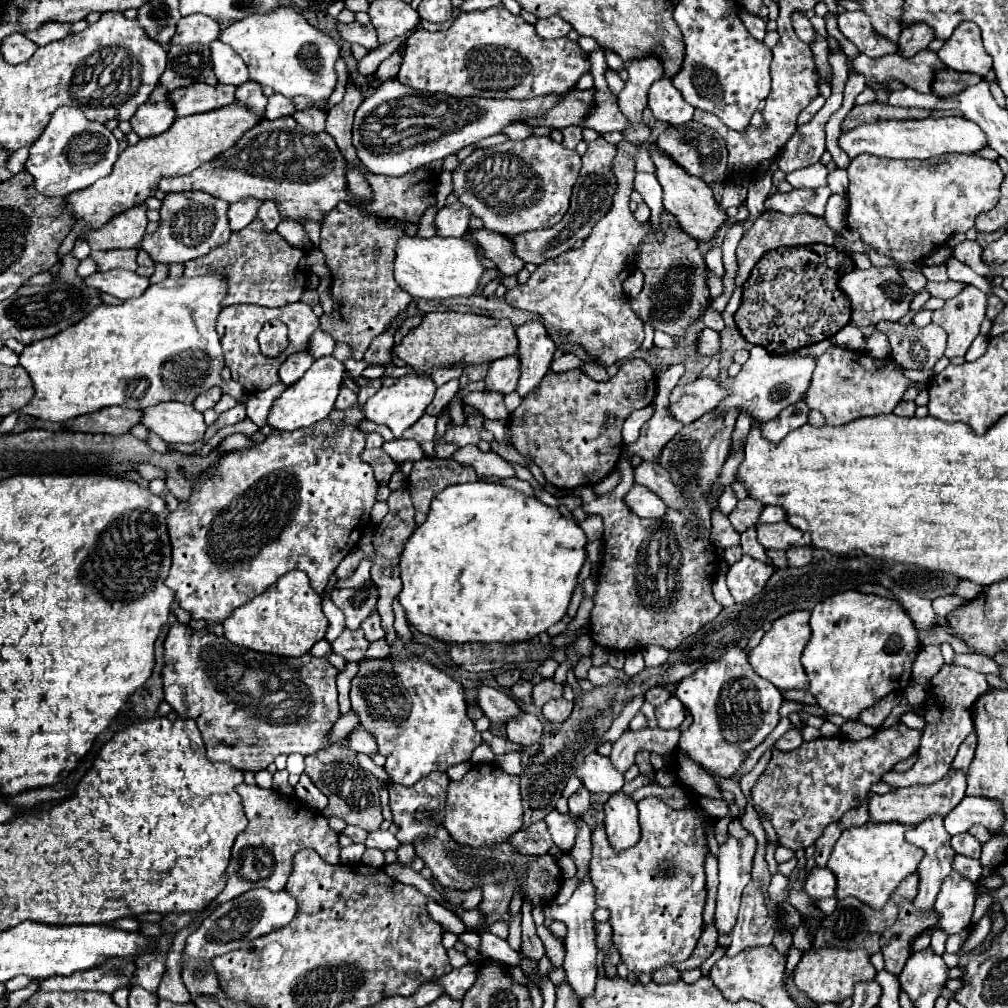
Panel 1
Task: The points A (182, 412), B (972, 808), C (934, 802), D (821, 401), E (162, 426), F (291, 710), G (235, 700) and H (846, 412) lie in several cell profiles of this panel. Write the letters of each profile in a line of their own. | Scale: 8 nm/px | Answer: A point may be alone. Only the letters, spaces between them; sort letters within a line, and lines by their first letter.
A E
B
C
D H
F G

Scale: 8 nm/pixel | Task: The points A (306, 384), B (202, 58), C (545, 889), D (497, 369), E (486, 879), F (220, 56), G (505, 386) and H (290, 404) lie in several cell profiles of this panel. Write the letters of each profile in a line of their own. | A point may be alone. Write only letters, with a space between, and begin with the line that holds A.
A H
B
C E
D G
F

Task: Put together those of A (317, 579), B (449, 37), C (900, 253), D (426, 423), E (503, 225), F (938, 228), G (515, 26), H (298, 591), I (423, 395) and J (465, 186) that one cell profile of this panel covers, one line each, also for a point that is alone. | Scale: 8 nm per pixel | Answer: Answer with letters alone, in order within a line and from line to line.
A
B G
C F
D
E J
H
I

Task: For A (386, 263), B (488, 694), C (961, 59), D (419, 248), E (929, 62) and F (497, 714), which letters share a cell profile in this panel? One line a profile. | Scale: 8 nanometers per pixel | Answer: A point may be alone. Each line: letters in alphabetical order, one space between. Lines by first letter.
A
B F
C
D
E

